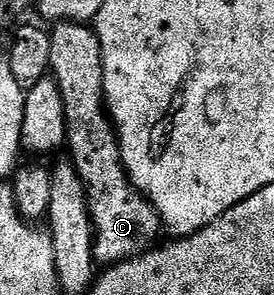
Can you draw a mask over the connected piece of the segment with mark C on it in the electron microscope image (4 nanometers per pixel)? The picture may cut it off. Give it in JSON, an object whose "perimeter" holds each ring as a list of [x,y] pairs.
{"perimeter":[[[87,23],[56,24],[57,28],[49,31],[51,41],[51,78],[59,85],[59,93],[63,93],[63,109],[67,117],[67,152],[73,168],[85,186],[89,198],[89,215],[93,219],[93,257],[98,264],[112,265],[124,259],[132,259],[146,246],[148,239],[156,237],[163,231],[161,218],[149,200],[133,186],[125,166],[121,164],[121,146],[117,143],[117,132],[105,106],[105,86],[103,85],[103,53],[96,30]]]}

